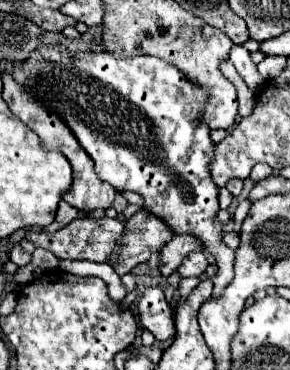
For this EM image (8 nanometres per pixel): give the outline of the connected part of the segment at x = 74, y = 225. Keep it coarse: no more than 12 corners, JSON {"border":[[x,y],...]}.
{"border":[[78,218],[26,240],[66,260],[108,262],[118,218]]}

